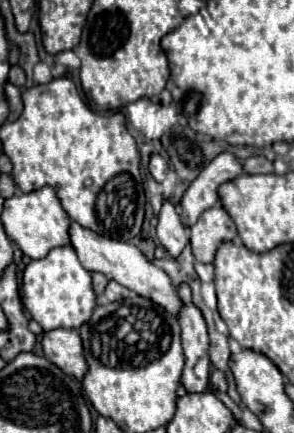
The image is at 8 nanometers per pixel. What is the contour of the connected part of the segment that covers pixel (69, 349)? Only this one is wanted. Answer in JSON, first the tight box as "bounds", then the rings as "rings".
{"bounds":[43,329,87,379],"rings":[[[53,329],[43,335],[43,353],[45,357],[55,363],[67,375],[75,379],[83,379],[87,373],[87,361],[83,359],[83,343],[79,339],[79,331],[67,329]]]}

